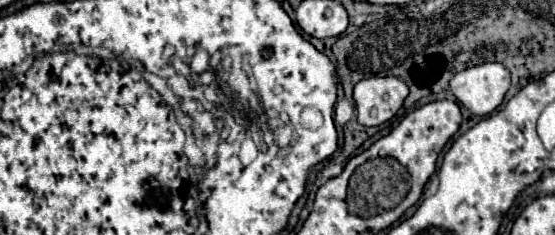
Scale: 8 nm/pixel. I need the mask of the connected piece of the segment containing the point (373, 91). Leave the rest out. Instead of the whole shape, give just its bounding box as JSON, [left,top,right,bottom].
[354,77,408,127]

